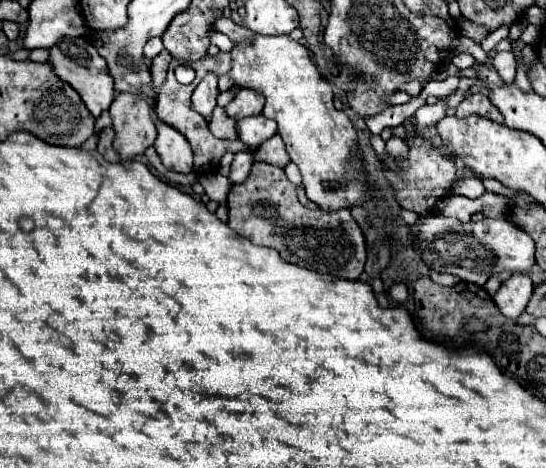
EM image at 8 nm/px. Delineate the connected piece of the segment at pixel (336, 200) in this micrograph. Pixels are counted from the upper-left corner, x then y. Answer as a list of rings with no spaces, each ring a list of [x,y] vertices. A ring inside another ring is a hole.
[[[255,34],[251,40],[243,40],[243,42],[235,44],[231,50],[231,58],[233,58],[233,64],[229,70],[229,78],[235,82],[235,86],[243,86],[243,88],[249,88],[249,90],[265,96],[263,116],[273,118],[279,124],[277,134],[283,138],[289,158],[299,166],[307,198],[311,202],[317,202],[323,210],[339,210],[339,208],[349,208],[351,204],[361,204],[365,198],[363,182],[361,180],[355,180],[355,182],[343,180],[345,168],[349,166],[351,158],[355,158],[355,154],[357,154],[357,152],[353,152],[353,150],[357,150],[355,128],[345,112],[335,110],[331,84],[327,84],[321,78],[317,66],[311,62],[309,50],[301,42],[293,40],[289,34],[279,34],[279,36]],[[333,180],[341,182],[341,186],[333,188],[331,192],[325,192],[325,186]]]

